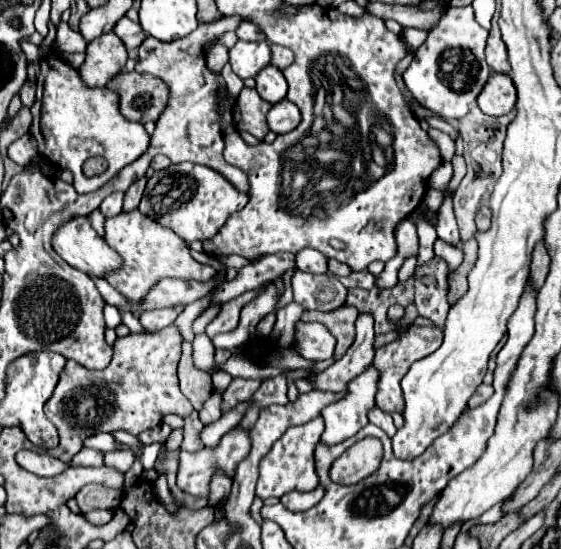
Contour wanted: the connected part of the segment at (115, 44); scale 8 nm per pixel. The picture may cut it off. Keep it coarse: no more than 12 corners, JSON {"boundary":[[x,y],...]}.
{"boundary":[[113,32],[87,44],[79,74],[103,88],[125,68],[127,48]]}

